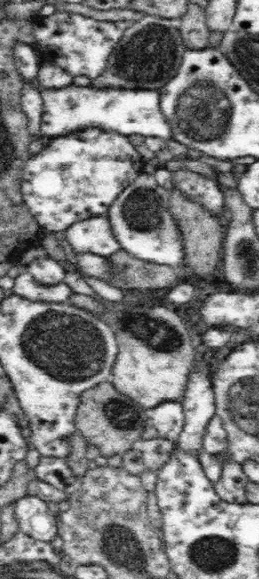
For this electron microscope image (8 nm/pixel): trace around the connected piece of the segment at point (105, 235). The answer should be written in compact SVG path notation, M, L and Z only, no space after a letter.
M96 215L89 220L75 223L64 234L77 252L91 252L110 258L124 250L109 216Z

